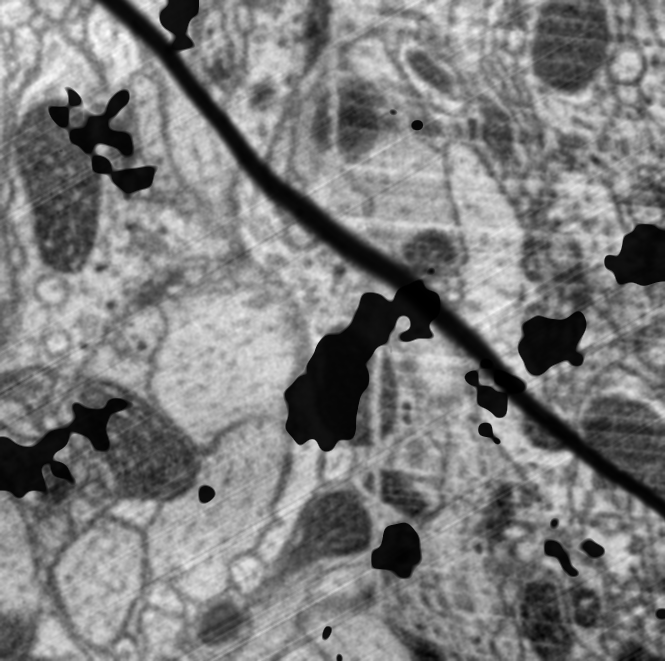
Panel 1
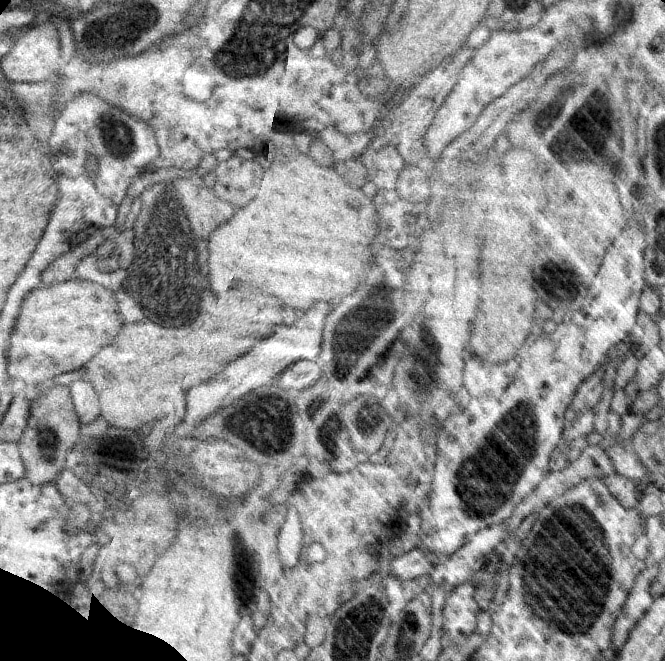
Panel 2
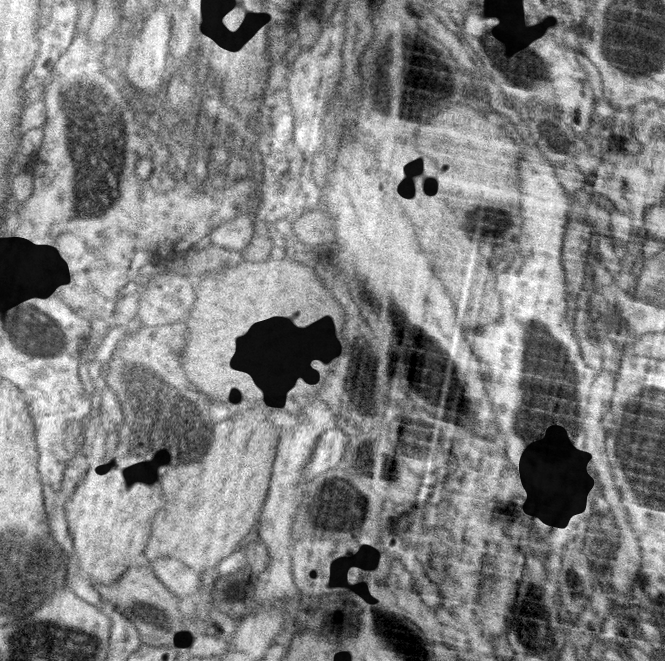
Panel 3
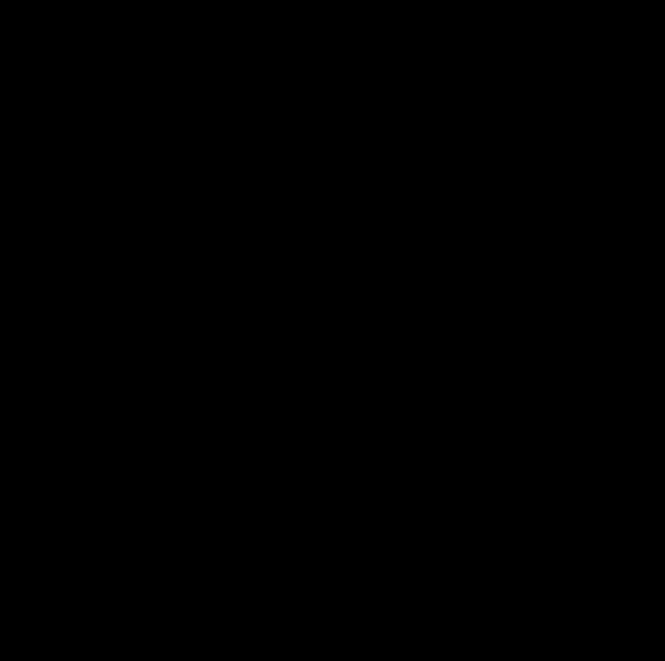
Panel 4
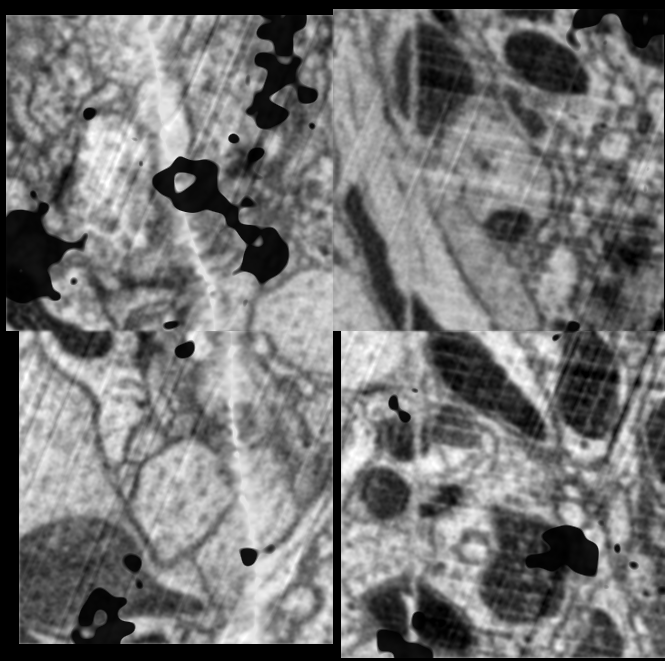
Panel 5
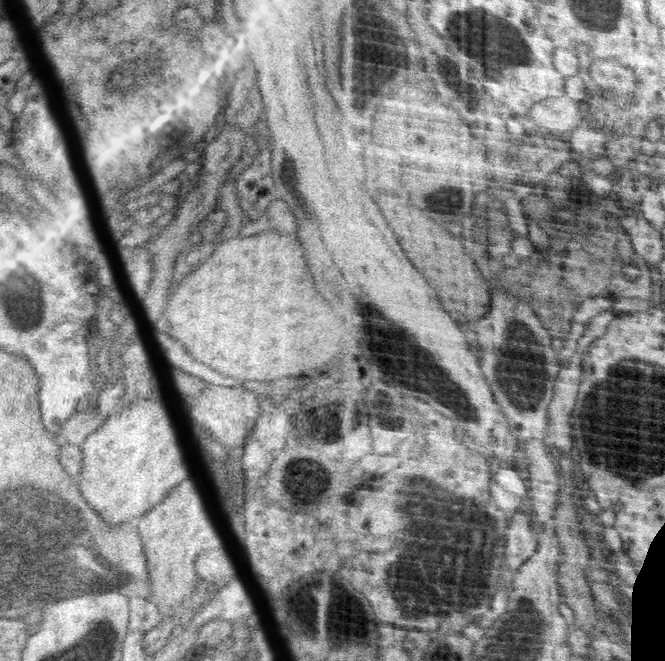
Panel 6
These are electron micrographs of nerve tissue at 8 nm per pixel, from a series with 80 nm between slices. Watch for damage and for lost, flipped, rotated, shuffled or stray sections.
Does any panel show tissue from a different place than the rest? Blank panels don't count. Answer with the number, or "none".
none

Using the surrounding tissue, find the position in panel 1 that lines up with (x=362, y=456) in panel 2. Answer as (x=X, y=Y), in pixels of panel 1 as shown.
(x=435, y=483)

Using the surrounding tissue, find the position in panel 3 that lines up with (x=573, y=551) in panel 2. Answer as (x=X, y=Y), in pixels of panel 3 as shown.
(x=659, y=427)

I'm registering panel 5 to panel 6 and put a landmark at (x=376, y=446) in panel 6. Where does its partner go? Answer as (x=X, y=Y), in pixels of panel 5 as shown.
(x=444, y=462)

